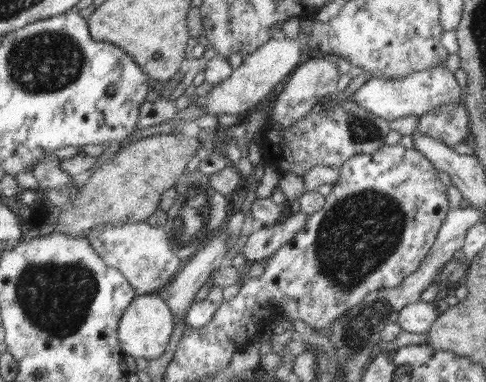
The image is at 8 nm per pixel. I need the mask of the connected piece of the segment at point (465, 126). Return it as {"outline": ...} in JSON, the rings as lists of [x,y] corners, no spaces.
{"outline":[[[446,104],[419,118],[418,134],[455,148],[469,139],[469,117],[462,104]]]}

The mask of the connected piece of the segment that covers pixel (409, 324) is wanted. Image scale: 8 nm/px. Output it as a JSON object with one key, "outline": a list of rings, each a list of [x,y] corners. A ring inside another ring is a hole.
{"outline":[[[420,300],[412,304],[406,304],[397,318],[397,323],[406,332],[422,334],[432,326],[438,314],[439,309],[436,303],[427,303]]]}

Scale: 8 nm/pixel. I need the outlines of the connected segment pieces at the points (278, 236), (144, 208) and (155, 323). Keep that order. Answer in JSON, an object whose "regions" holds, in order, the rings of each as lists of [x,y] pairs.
{"regions":[[[[294,210],[286,222],[268,226],[258,225],[250,233],[241,253],[247,262],[265,262],[284,243],[289,243],[295,234],[304,228],[305,222],[310,220],[308,214]]],[[[180,130],[170,134],[158,132],[148,138],[128,141],[110,160],[98,165],[84,184],[79,185],[76,198],[60,214],[53,232],[86,238],[93,228],[105,222],[124,224],[146,221],[159,209],[161,194],[175,186],[186,170],[186,164],[202,151],[201,146],[198,138],[186,138]]],[[[155,292],[138,294],[125,309],[118,327],[118,338],[122,354],[152,360],[160,357],[174,332],[174,316],[170,307]]]]}

